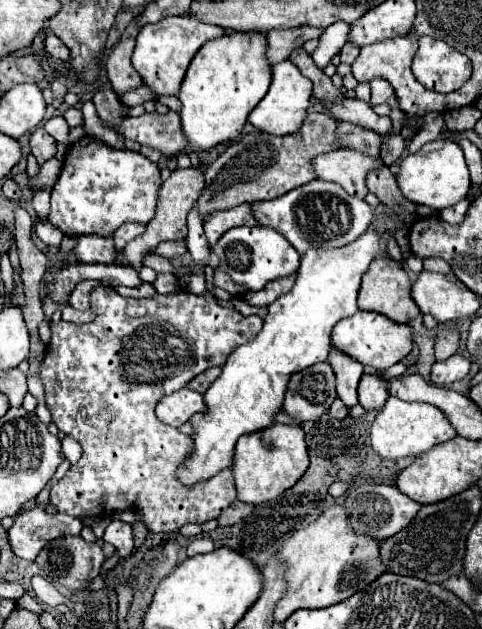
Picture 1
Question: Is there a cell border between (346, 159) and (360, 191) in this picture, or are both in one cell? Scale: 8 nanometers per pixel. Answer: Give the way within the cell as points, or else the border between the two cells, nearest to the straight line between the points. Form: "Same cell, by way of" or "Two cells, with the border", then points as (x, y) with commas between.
Same cell, by way of (360, 190)

